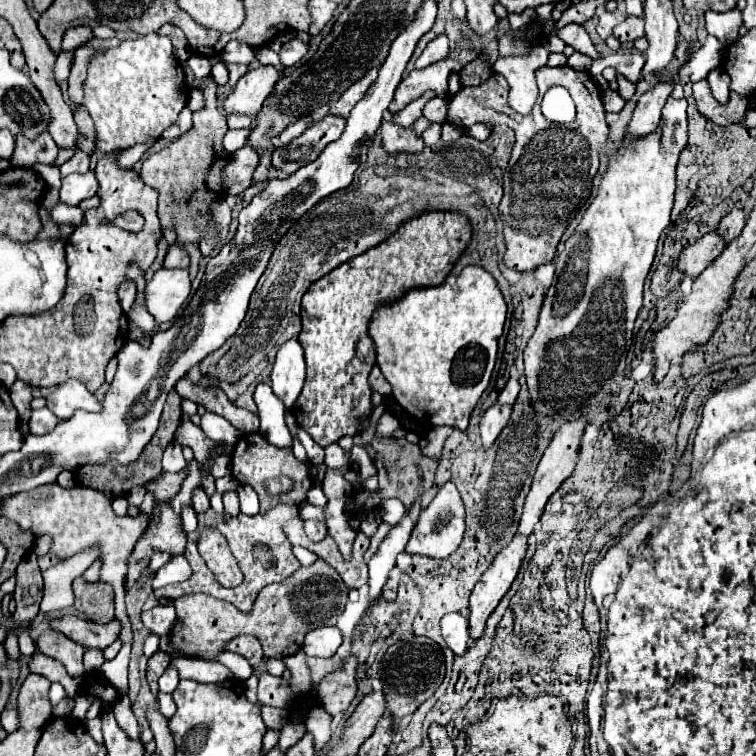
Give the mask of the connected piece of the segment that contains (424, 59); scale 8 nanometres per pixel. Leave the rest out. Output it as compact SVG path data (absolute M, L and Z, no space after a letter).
M441 34L441 36L437 36L435 40L431 40L425 46L423 54L415 62L415 68L421 70L421 68L425 68L425 66L429 66L433 62L439 62L439 60L447 58L447 54L449 54L449 38L445 34Z

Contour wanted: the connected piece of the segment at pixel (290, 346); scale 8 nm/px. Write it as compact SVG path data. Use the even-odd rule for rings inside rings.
M297 338L287 340L275 358L275 366L271 372L271 388L277 398L283 400L287 408L291 408L301 394L305 382L305 358L303 348Z

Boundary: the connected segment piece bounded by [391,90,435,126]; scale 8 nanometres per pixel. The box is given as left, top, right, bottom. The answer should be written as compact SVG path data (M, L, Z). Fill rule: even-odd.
M427 90L427 92L425 92L425 96L421 96L421 100L411 102L405 110L401 110L399 114L393 114L391 118L393 118L397 124L401 124L401 126L411 126L417 118L421 118L421 116L423 116L421 112L423 112L425 104L427 104L431 98L435 98L435 92L433 92L433 90Z

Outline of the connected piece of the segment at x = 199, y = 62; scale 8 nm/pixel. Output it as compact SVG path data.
M192 54L187 63L196 79L201 79L211 72L209 59L199 54Z

